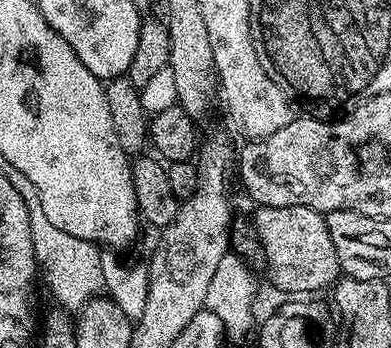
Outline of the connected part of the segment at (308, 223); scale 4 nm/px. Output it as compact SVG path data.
M266 206L255 209L251 227L259 251L264 251L268 276L280 292L320 292L331 289L341 279L338 255L327 229L325 213L306 206Z

